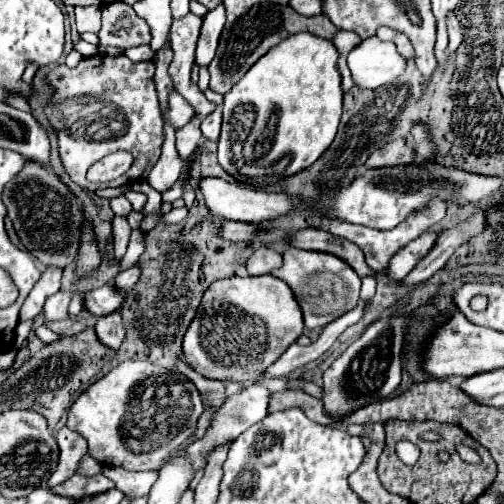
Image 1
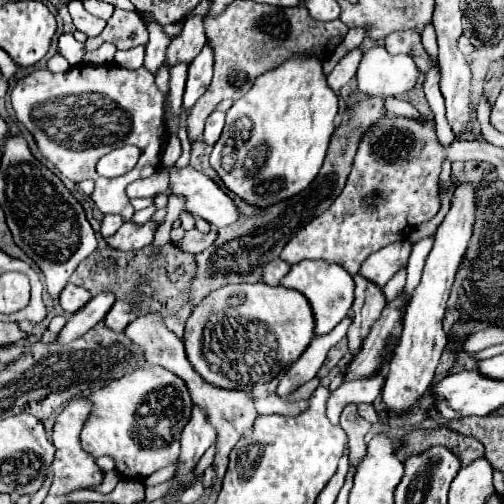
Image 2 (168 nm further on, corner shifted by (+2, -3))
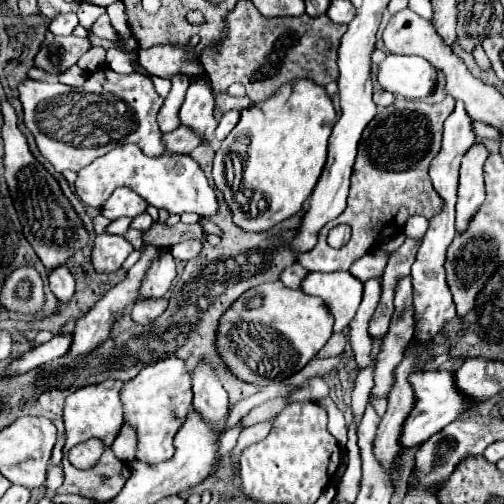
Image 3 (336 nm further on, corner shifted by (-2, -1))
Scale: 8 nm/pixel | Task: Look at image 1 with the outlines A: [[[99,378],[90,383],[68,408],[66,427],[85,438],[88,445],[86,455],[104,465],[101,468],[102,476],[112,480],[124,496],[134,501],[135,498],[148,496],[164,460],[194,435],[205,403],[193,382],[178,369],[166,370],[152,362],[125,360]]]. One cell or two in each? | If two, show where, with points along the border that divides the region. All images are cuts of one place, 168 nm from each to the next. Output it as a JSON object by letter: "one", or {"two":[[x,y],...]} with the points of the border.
{"A":{"two":[[104,465],[115,465],[128,470],[157,471]]}}

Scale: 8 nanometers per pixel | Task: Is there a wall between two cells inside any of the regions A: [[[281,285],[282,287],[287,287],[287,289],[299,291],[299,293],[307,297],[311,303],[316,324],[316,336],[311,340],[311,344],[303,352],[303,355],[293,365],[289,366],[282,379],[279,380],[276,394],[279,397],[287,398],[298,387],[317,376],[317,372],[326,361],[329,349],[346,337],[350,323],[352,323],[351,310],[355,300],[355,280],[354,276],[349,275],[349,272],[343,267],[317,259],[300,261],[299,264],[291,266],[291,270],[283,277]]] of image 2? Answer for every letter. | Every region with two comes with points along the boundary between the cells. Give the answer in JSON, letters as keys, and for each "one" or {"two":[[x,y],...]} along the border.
{"A":{"two":[[350,316],[347,315],[328,332],[316,335]]}}

